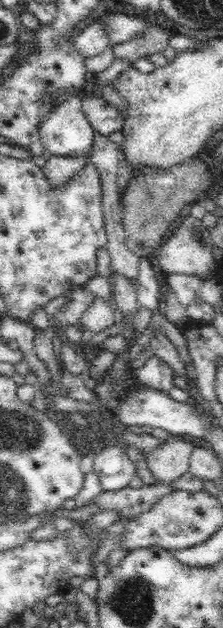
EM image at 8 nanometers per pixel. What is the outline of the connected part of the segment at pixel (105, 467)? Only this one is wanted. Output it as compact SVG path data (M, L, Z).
M113 446L94 458L93 470L98 472L102 488L105 490L119 490L129 486L137 476L136 462L130 458L125 448Z

